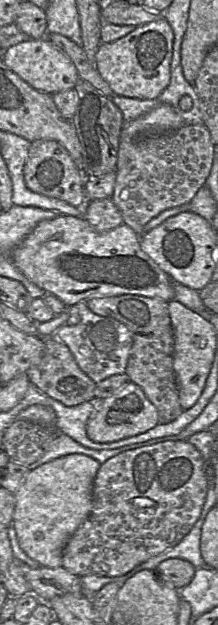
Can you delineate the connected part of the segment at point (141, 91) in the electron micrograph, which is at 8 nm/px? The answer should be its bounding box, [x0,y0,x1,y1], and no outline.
[95,17,173,99]

